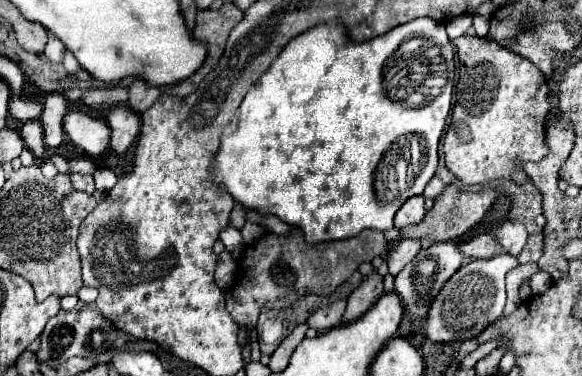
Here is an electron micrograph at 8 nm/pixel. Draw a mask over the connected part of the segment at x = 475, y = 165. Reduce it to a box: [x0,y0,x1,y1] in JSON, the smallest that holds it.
[442,37,550,185]

